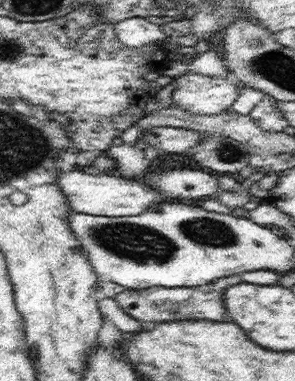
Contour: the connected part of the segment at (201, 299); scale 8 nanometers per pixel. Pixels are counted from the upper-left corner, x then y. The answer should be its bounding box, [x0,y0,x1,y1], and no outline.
[115,276,242,330]

